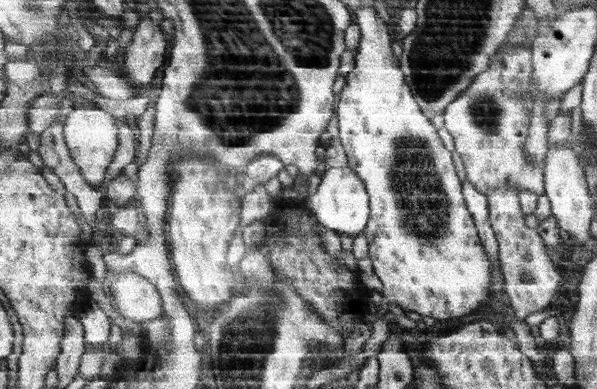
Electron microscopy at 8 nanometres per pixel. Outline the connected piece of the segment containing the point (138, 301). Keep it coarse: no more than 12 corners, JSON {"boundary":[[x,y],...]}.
{"boundary":[[127,271],[110,286],[122,317],[162,318],[162,297],[146,276]]}

